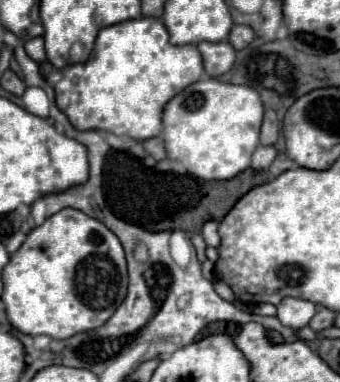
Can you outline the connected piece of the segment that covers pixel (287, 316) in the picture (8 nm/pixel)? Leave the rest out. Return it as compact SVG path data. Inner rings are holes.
M283 297L283 301L277 305L277 319L285 327L301 329L309 323L315 311L317 311L315 303L309 303L305 299L295 299L295 297Z

